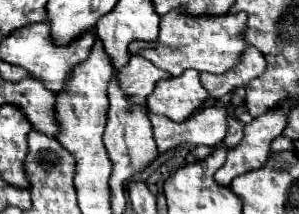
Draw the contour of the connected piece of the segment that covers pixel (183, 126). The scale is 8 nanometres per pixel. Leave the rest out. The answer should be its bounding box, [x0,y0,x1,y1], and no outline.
[150,107,226,153]

